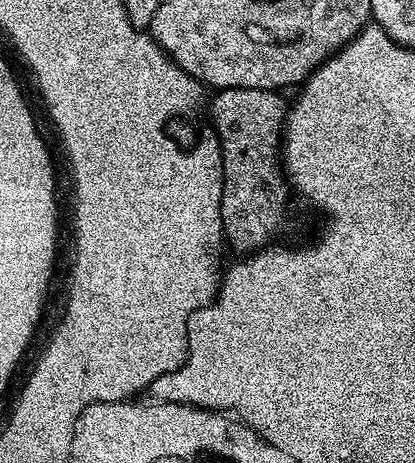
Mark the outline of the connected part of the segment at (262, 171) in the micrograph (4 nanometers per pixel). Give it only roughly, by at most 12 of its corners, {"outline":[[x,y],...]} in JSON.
{"outline":[[221,88],[220,217],[231,251],[284,212],[276,172],[289,105],[270,88]]}

